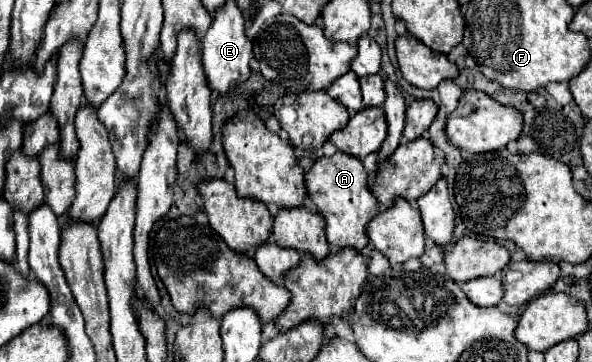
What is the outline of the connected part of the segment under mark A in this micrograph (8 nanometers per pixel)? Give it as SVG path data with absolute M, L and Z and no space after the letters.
M343 152L323 156L305 172L305 186L317 212L325 220L327 242L335 248L363 250L367 244L367 224L377 214L377 200L369 190L369 172L361 160Z

